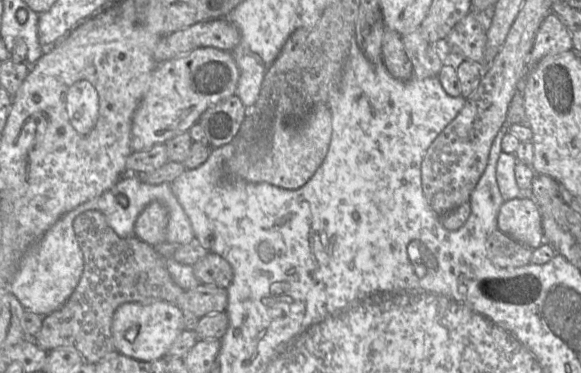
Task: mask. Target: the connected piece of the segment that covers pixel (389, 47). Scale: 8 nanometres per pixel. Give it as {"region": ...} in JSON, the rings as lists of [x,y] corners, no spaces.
{"region":[[[385,28],[383,34],[382,60],[389,74],[397,80],[408,81],[415,76],[401,35],[389,28]]]}

